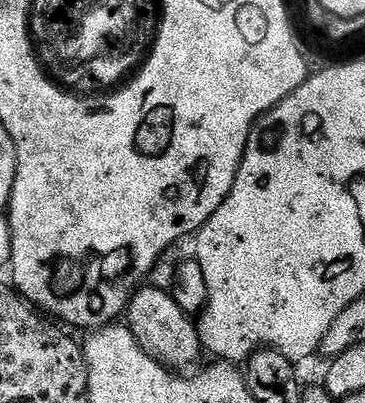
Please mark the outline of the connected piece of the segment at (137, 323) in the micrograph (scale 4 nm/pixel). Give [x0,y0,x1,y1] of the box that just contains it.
[125,284,204,372]

